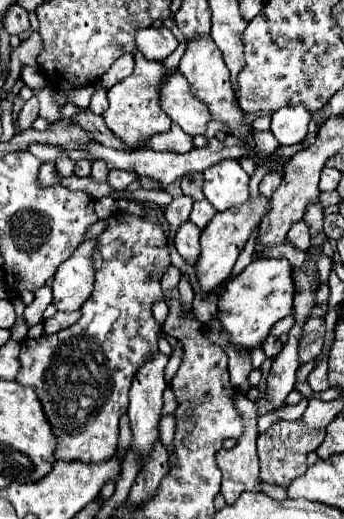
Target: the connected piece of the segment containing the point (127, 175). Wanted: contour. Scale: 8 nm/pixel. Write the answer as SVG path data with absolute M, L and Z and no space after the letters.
M110 170L108 172L108 184L114 188L114 190L126 190L126 186L130 182L136 180L136 174L132 170Z

